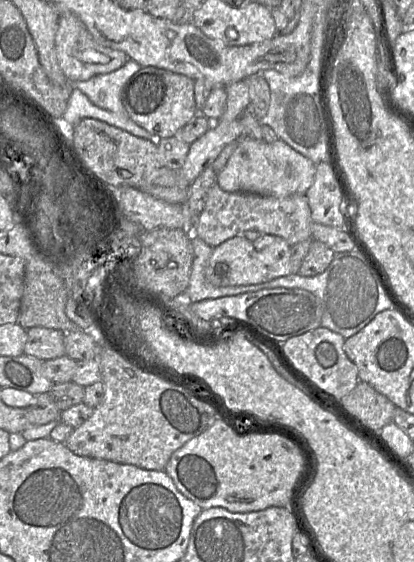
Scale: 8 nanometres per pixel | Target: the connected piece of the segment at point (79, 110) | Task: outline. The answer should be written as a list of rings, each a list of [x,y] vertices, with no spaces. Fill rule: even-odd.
[[[72,88],[67,109],[61,117],[67,124],[74,125],[74,127],[84,118],[97,119],[136,137],[148,139],[157,145],[157,137],[137,125],[129,116],[118,116],[116,113],[96,106],[78,88]]]

